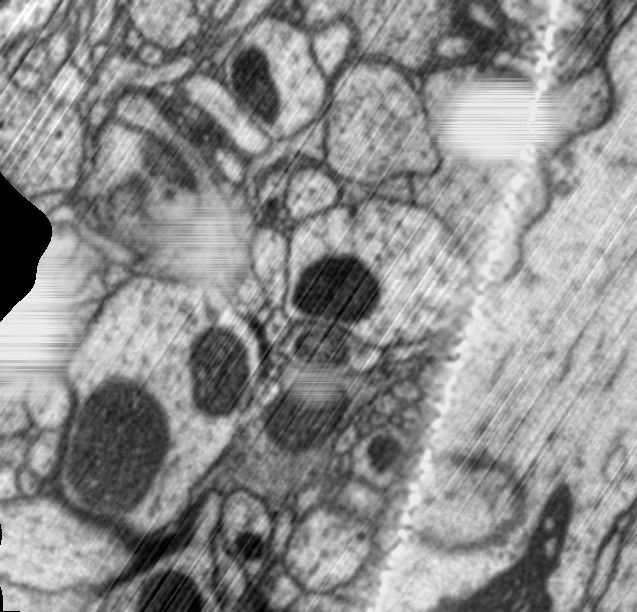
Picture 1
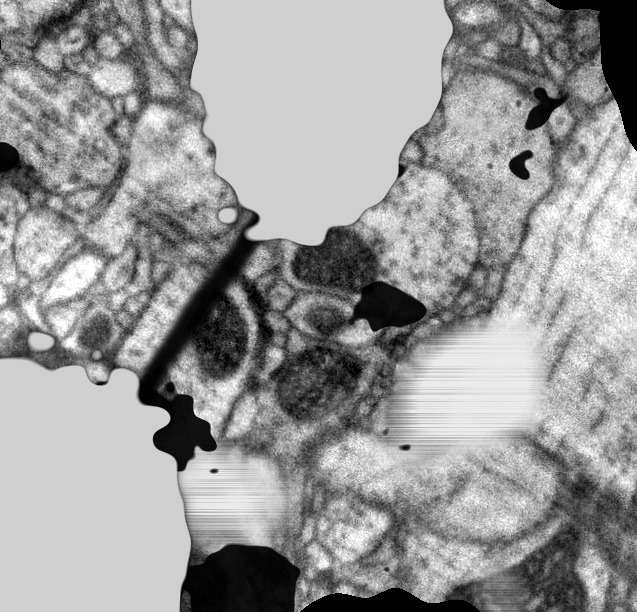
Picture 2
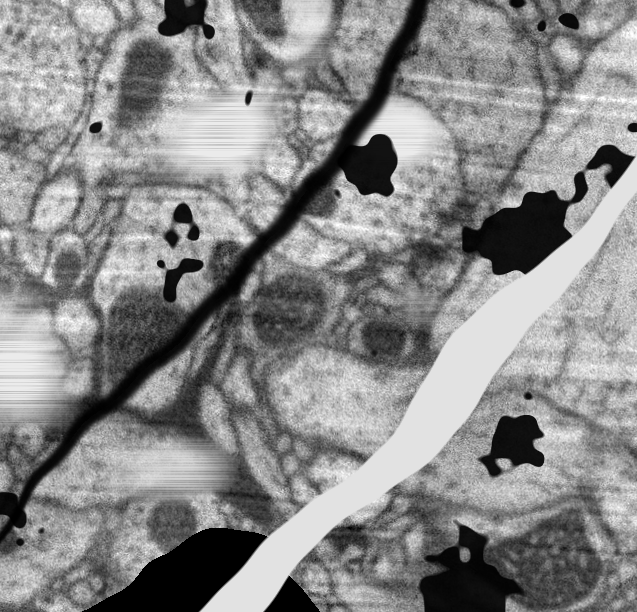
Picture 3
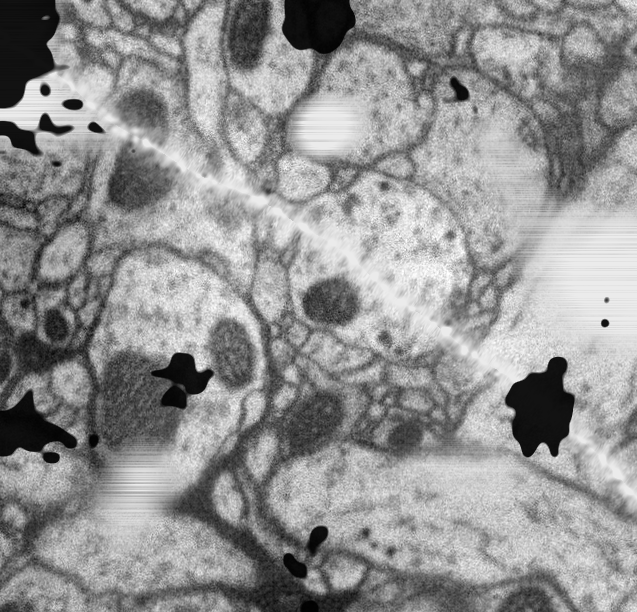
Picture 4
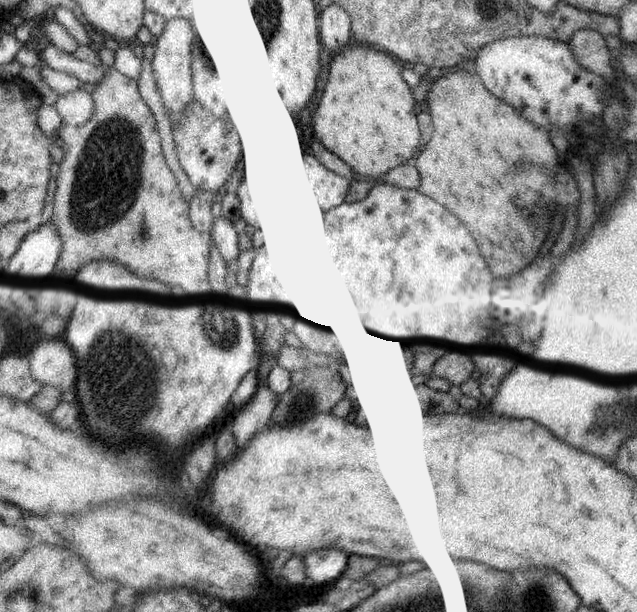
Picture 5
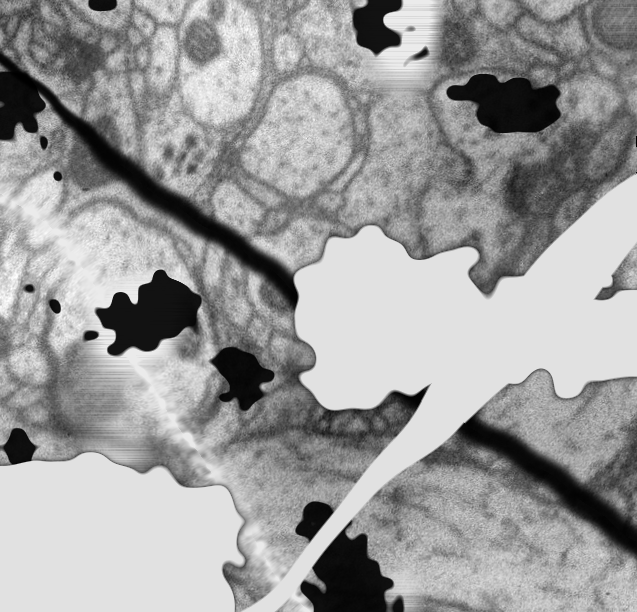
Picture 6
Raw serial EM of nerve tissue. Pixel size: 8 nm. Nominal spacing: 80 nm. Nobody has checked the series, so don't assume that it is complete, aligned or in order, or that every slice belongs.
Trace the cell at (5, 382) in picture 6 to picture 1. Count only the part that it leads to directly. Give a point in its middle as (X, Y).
(9, 410)

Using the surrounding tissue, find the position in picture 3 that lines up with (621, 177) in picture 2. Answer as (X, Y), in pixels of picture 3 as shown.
(611, 120)

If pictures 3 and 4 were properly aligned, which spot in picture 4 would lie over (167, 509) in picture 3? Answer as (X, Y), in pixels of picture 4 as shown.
(176, 600)

